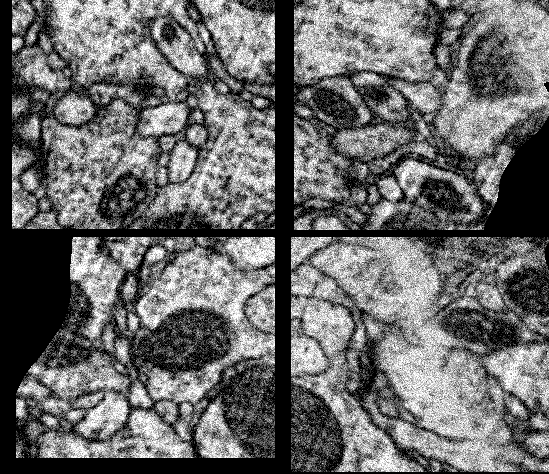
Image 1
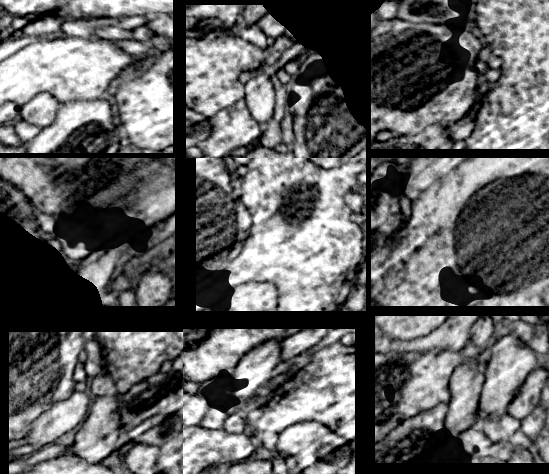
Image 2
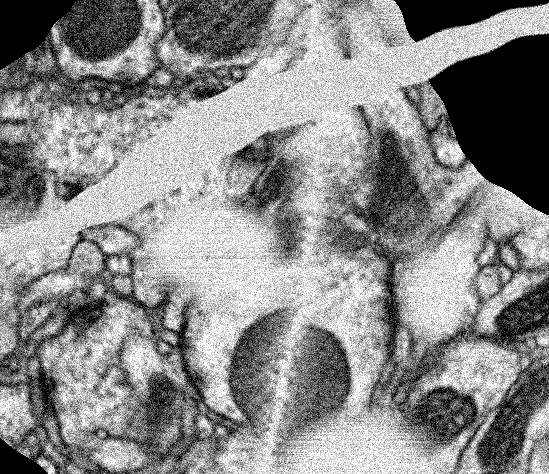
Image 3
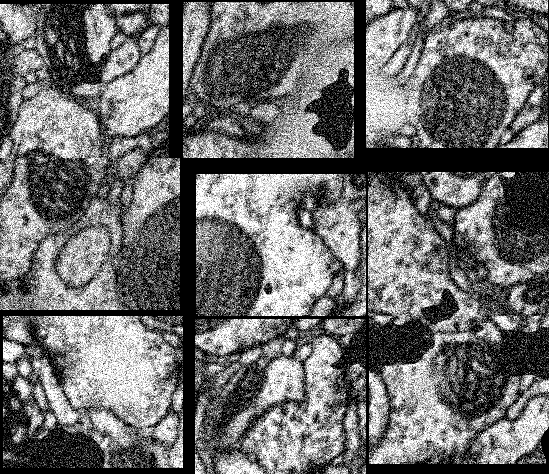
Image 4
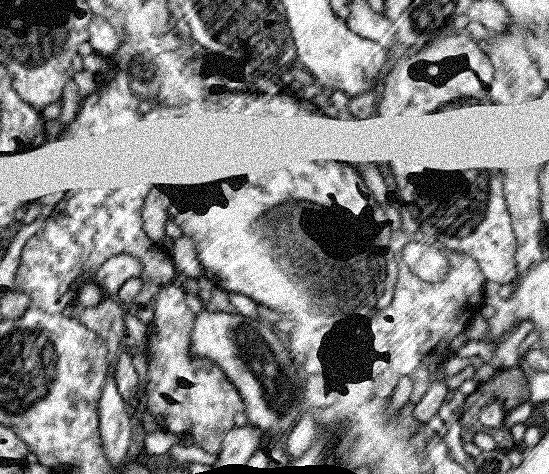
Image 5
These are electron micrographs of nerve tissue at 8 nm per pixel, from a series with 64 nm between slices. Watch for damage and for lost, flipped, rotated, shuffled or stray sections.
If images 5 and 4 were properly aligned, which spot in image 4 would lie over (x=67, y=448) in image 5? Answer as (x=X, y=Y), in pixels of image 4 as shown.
(x=420, y=446)

